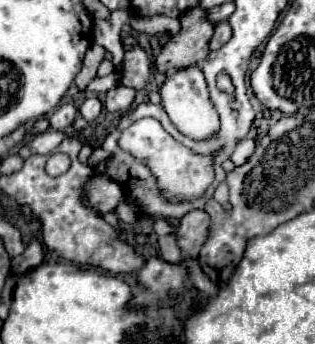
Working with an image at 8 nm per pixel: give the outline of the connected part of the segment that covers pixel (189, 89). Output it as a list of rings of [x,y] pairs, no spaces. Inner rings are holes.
[[[197,65],[167,75],[167,81],[161,85],[159,95],[163,99],[163,109],[167,111],[169,119],[183,135],[195,141],[205,141],[211,135],[219,133],[219,115],[217,111],[213,111],[213,103],[209,103],[209,89]]]

